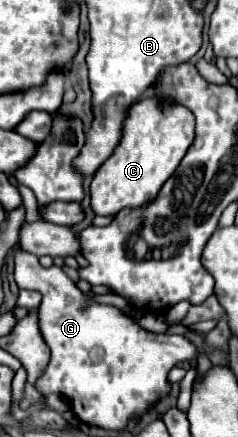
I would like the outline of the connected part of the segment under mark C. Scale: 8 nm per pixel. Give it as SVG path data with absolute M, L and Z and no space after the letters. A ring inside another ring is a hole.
M157 97L129 107L123 121L123 137L111 157L97 169L91 181L91 207L97 215L117 215L125 207L141 207L155 199L163 183L173 175L195 139L195 117L183 105L159 103Z

